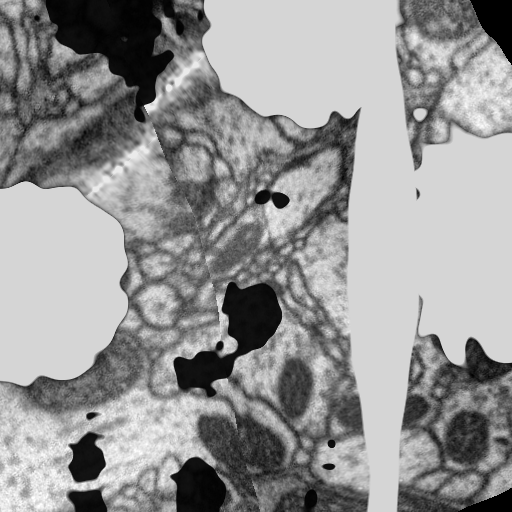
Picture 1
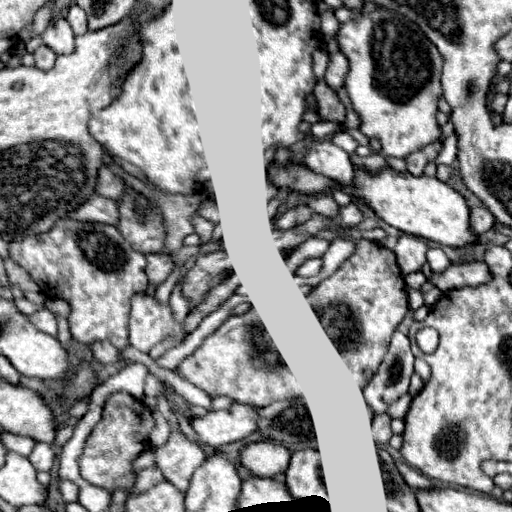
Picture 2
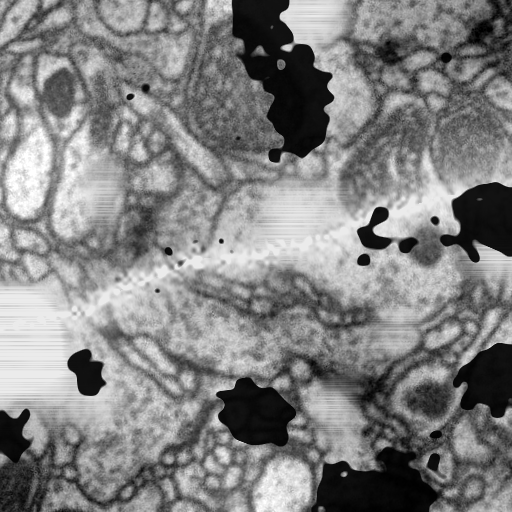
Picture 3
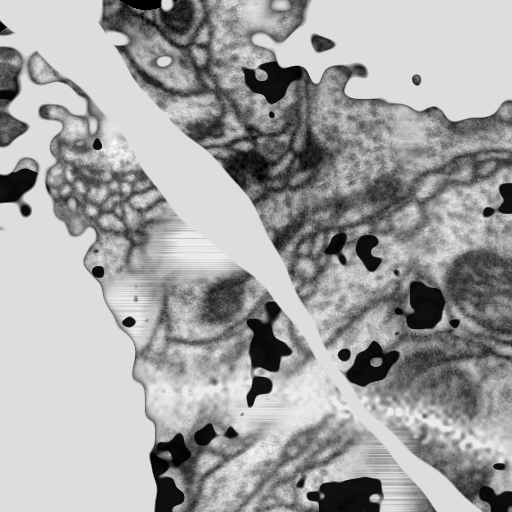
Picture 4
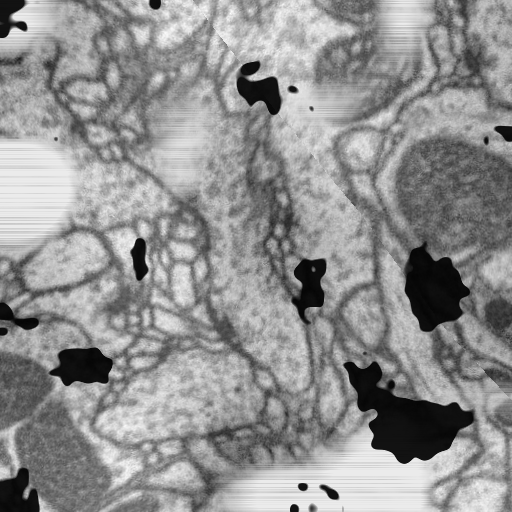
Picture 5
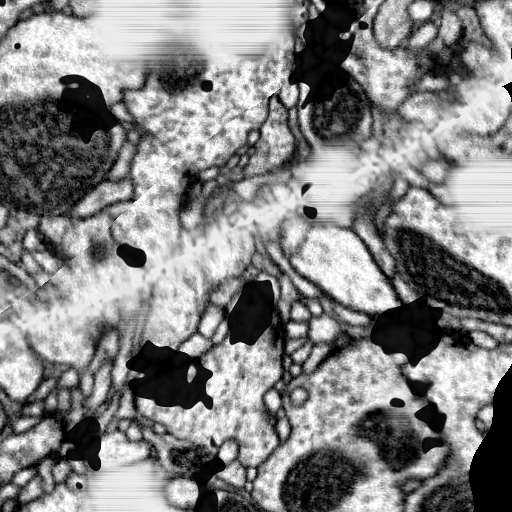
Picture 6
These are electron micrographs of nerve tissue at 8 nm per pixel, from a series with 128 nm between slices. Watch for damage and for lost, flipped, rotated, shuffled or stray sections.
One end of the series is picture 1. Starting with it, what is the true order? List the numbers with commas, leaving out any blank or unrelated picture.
1, 2, 6, 3, 5, 4

